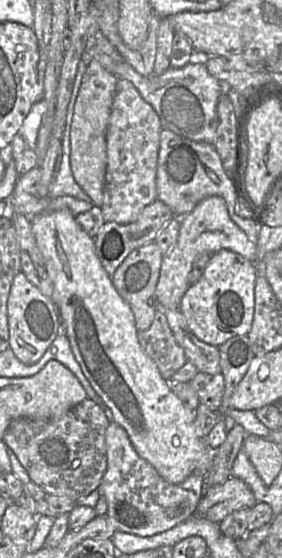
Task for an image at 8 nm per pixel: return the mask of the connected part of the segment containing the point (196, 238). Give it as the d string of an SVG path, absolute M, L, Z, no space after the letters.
M210 196L200 201L190 213L180 217L178 239L161 262L155 289L157 309L179 309L181 298L190 286L189 274L194 259L200 254L214 254L222 249L237 253L251 262L257 262L256 244L231 220L224 200L219 196Z

